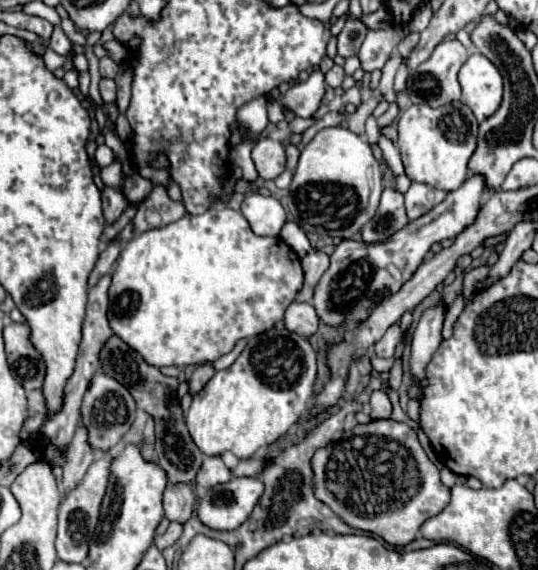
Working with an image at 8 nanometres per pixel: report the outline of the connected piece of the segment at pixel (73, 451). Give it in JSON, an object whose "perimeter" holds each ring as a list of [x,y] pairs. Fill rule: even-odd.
{"perimeter":[[[82,419],[76,425],[76,433],[74,439],[68,447],[66,453],[66,463],[64,463],[64,481],[62,487],[64,491],[70,491],[70,487],[76,487],[82,479],[82,475],[86,473],[86,467],[90,467],[90,463],[94,461],[96,453],[88,443],[88,429],[84,427]]]}

